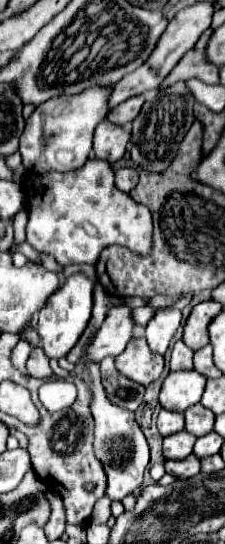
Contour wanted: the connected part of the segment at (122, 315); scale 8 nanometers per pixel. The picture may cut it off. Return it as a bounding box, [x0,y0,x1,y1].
[80,308,132,366]

